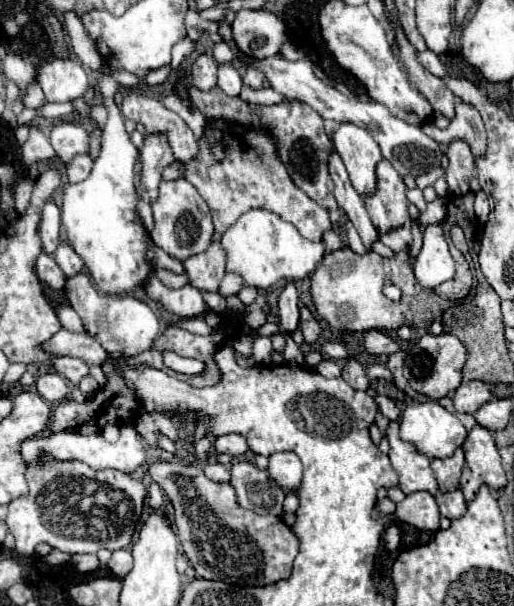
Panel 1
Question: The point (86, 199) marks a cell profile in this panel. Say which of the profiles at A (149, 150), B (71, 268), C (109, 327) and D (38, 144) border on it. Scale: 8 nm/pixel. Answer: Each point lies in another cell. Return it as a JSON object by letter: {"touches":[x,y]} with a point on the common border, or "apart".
{"A":{"touches":[138,184]},"B":{"touches":[76,253]},"C":{"touches":[102,290]},"D":"apart"}

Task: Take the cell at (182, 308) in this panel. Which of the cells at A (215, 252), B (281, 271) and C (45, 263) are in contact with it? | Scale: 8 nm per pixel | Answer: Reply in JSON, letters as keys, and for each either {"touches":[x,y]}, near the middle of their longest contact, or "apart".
{"A":{"touches":[195,287]},"B":"apart","C":"apart"}

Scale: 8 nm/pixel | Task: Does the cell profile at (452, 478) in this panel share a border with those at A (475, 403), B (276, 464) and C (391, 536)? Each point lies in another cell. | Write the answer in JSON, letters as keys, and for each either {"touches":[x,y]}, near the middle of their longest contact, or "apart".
{"A":"apart","B":"apart","C":"apart"}

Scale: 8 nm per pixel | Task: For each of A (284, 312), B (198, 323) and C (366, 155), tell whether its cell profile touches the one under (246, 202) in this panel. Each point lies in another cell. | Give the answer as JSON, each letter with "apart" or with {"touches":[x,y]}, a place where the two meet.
{"A":"apart","B":"apart","C":"apart"}

